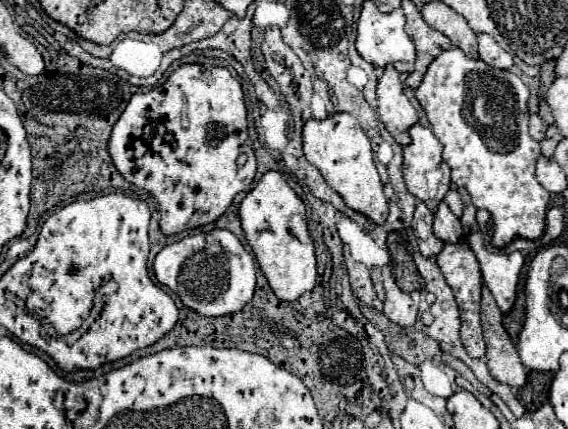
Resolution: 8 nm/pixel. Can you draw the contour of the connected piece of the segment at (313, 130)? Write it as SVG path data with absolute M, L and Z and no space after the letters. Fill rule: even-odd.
M335 113L333 117L327 117L323 121L317 121L317 119L305 121L303 151L309 163L313 163L321 171L329 187L343 197L347 207L351 207L357 213L363 213L377 225L385 223L389 205L383 193L383 183L373 163L369 137L363 133L359 121L353 115Z

